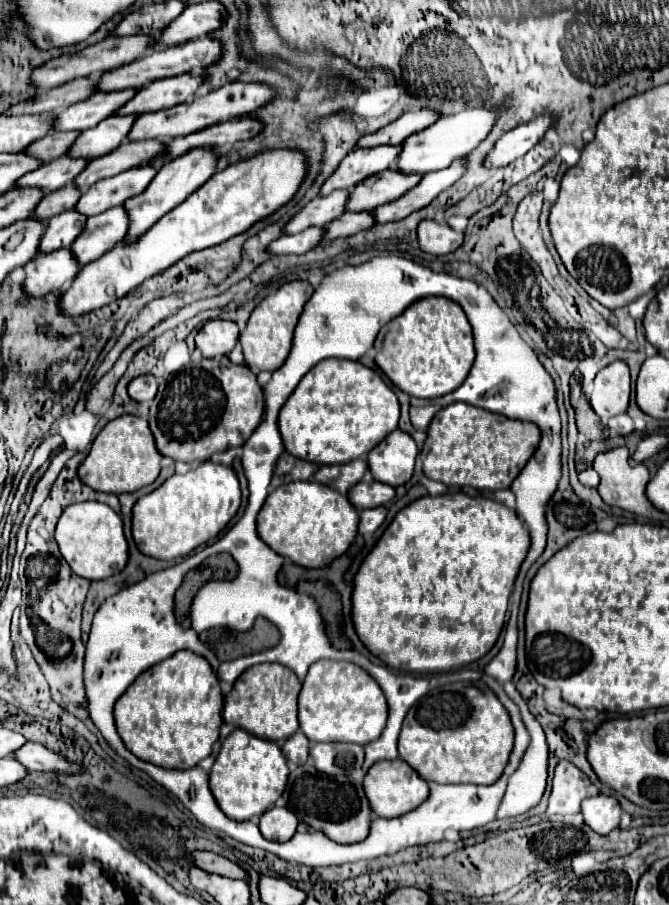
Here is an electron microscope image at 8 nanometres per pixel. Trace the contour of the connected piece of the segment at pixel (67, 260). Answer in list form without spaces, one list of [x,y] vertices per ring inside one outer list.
[[[67,248],[55,250],[51,254],[39,254],[31,262],[25,264],[23,292],[27,296],[35,296],[35,298],[41,298],[41,296],[47,296],[47,294],[53,294],[53,292],[65,292],[71,286],[71,282],[75,280],[77,272],[79,272],[79,264],[71,256],[71,250],[67,250]]]

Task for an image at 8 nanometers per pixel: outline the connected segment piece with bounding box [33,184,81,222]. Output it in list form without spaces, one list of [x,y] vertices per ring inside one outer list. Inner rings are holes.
[[[67,184],[59,190],[53,190],[51,194],[45,194],[41,198],[41,202],[37,204],[35,212],[33,212],[33,218],[39,220],[39,222],[47,222],[49,218],[65,212],[65,210],[71,210],[75,206],[75,202],[79,200],[81,192],[79,188],[75,188],[75,184]]]

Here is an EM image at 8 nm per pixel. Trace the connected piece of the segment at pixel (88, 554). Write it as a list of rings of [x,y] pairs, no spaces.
[[[79,502],[67,506],[57,522],[55,540],[71,570],[87,580],[103,580],[121,572],[129,558],[123,522],[117,512],[101,502]]]

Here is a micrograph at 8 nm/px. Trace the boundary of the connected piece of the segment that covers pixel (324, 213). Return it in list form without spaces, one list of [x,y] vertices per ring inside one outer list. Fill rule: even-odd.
[[[341,190],[323,198],[313,198],[285,224],[283,234],[297,234],[309,226],[325,226],[343,212],[343,202],[347,202],[347,192]]]

